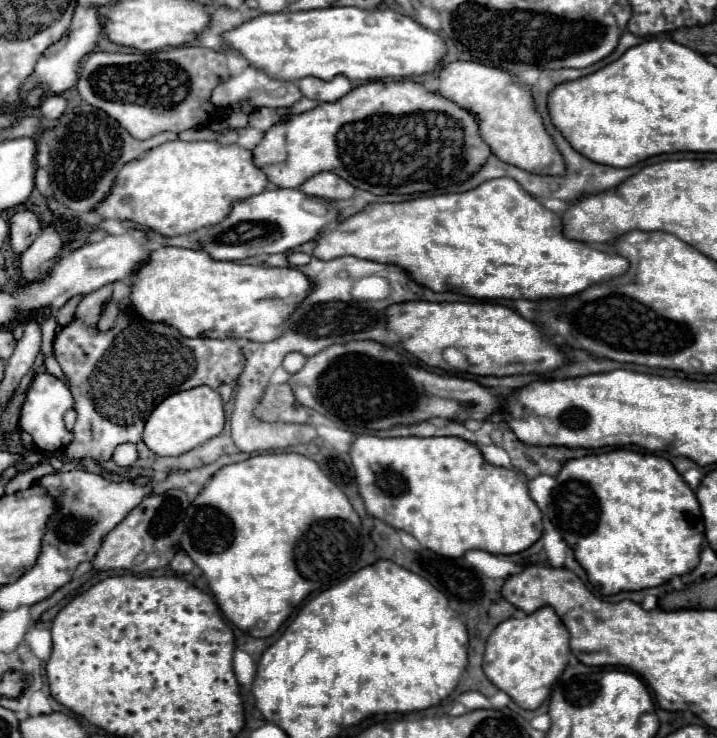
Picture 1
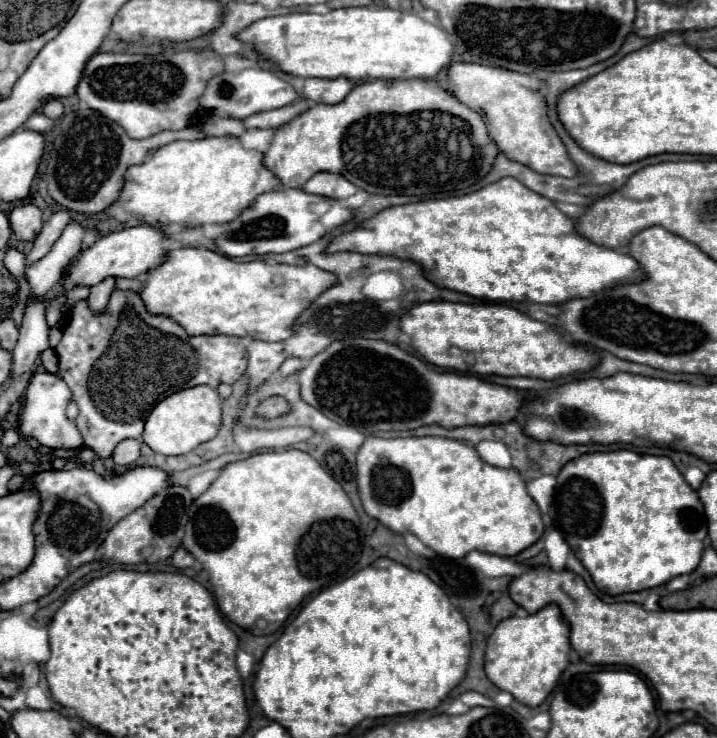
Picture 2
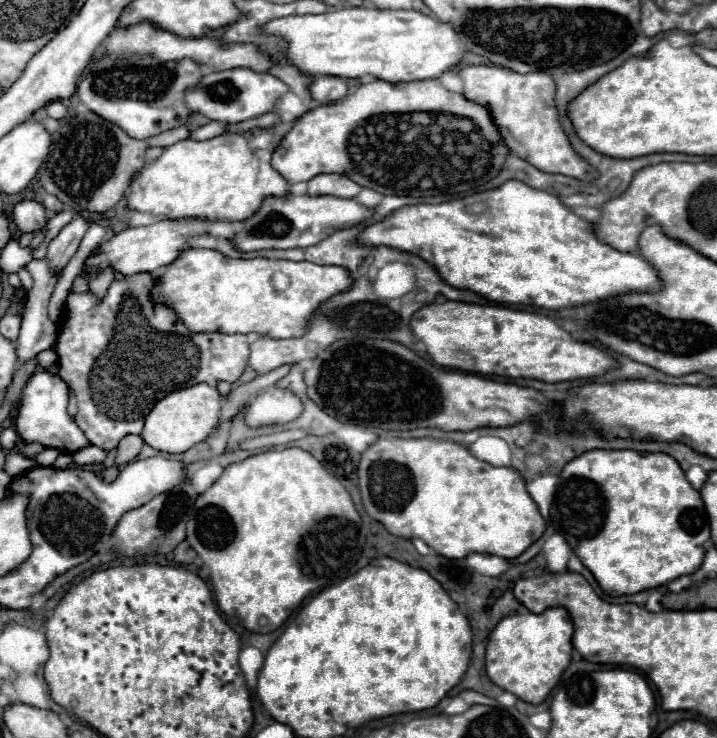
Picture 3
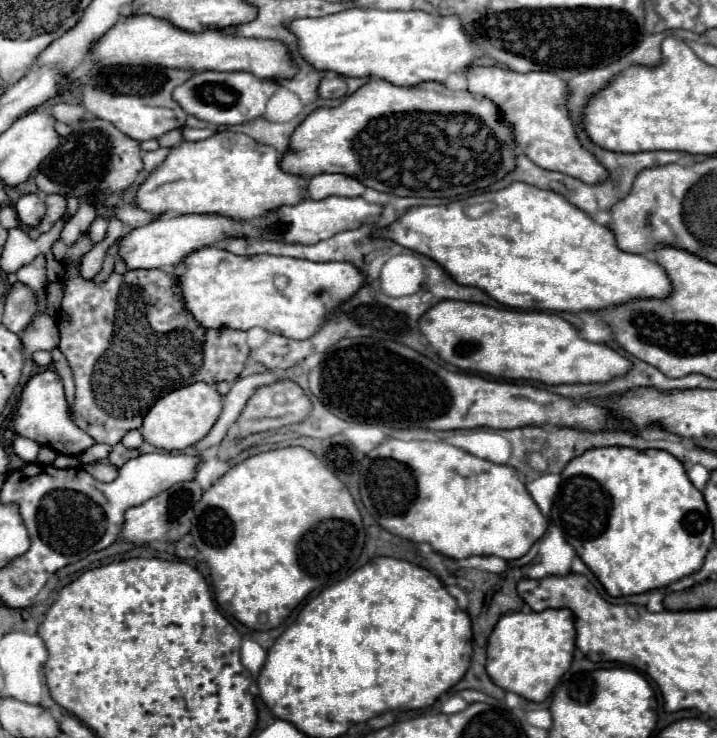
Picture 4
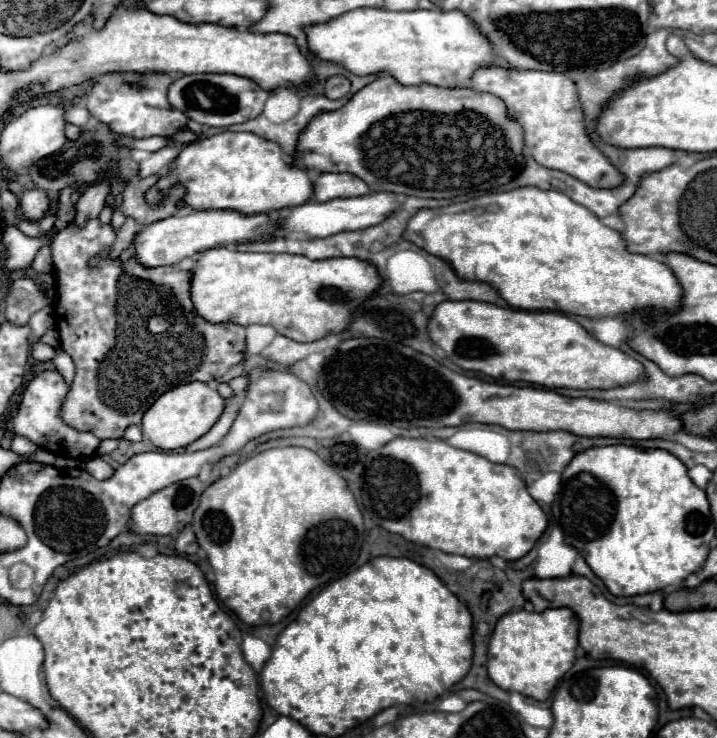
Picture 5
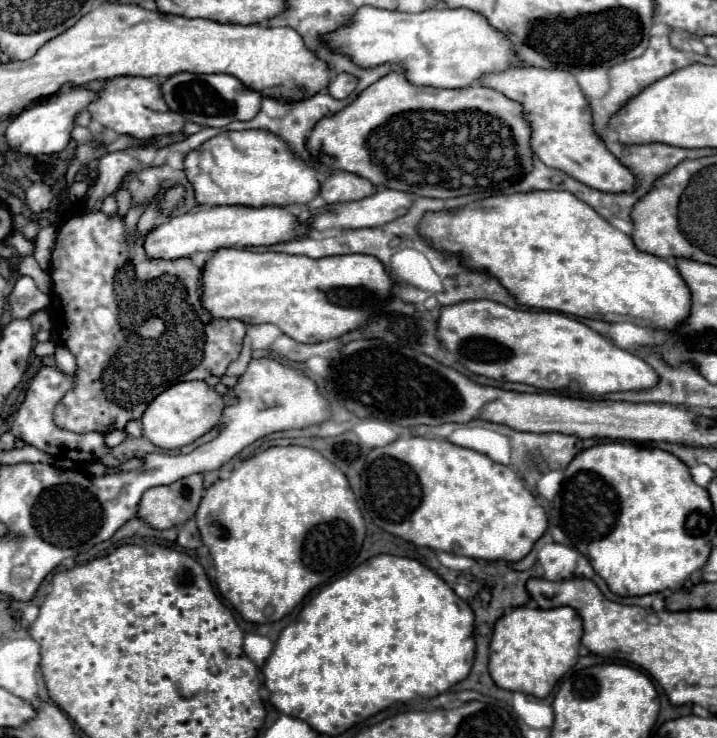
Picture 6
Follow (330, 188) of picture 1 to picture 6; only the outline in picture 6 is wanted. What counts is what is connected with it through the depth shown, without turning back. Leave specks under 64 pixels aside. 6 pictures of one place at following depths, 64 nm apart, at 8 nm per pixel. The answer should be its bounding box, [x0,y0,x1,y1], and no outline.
[320,172,376,204]

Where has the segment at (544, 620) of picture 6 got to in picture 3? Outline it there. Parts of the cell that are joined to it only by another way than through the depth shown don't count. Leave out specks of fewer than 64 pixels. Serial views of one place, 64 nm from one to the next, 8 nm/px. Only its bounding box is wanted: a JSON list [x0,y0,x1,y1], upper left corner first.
[486,608,572,704]

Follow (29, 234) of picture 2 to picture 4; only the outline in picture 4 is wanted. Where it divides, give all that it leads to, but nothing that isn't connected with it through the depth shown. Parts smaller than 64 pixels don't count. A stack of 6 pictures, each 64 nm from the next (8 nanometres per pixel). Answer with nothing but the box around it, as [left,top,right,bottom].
[14,194,44,228]

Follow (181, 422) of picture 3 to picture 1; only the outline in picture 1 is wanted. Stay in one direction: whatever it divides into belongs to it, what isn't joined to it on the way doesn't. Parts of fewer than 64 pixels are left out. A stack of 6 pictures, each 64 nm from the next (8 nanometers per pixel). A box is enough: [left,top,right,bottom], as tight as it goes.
[142,386,226,456]

